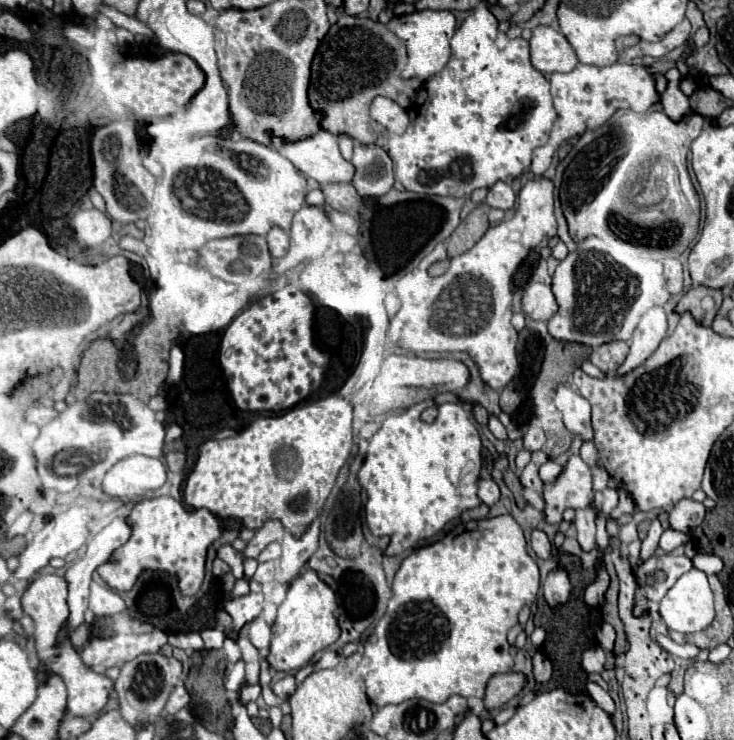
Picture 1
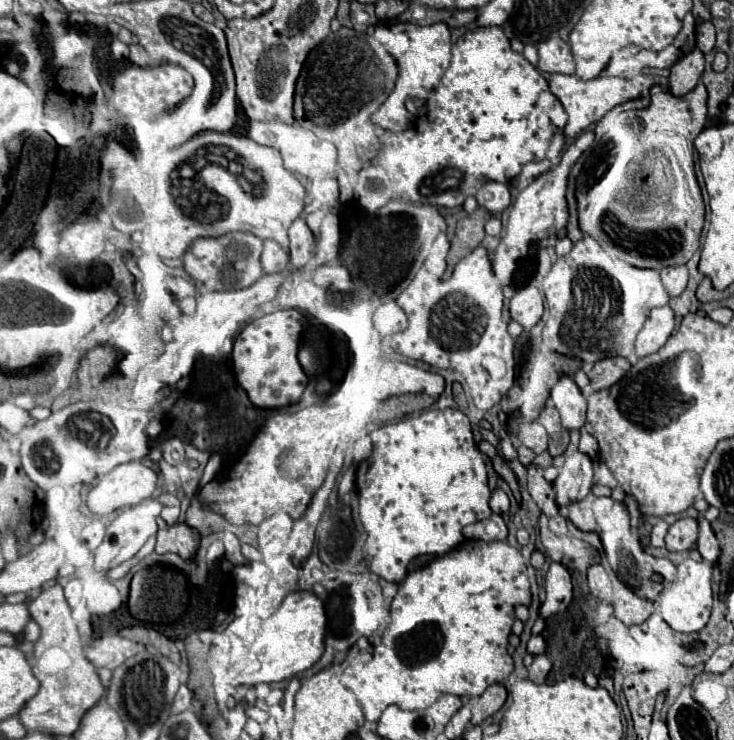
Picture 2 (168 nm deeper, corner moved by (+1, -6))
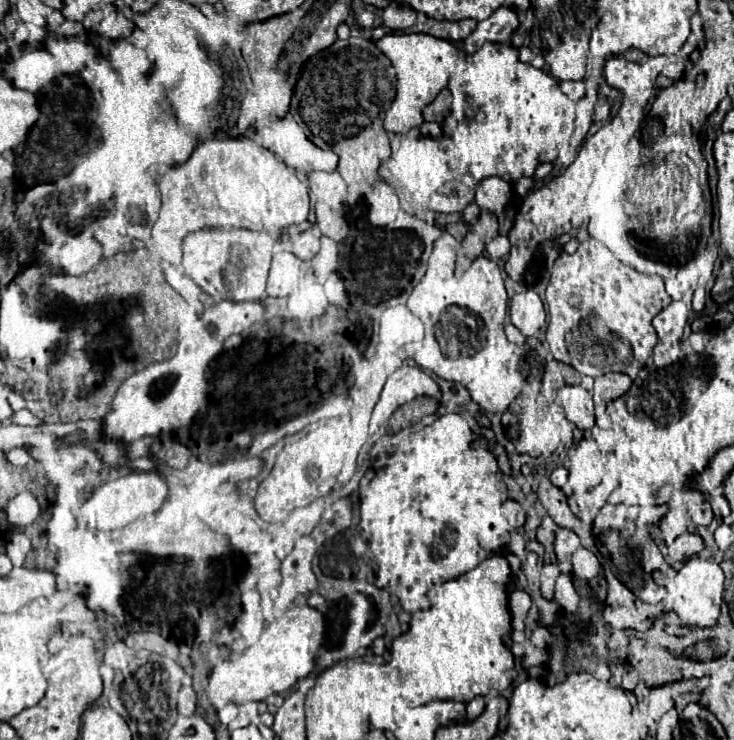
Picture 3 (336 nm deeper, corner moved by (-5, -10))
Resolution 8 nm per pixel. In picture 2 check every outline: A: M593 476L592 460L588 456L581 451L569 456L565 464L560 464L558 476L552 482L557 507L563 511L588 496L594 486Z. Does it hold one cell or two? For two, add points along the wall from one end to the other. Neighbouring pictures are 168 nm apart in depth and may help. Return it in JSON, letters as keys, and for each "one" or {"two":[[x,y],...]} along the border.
{"A":"one"}

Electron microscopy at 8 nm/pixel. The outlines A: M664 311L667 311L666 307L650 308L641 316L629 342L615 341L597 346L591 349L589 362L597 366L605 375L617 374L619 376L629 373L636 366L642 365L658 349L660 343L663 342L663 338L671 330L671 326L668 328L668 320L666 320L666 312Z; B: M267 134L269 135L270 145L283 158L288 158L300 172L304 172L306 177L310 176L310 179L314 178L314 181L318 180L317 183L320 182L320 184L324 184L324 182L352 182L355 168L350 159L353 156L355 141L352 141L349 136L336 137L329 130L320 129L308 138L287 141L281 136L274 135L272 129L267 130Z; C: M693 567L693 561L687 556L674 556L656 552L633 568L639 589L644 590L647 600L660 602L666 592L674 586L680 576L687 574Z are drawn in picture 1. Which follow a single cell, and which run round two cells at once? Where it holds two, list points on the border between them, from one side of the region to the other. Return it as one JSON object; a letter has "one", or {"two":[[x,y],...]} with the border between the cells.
{"A":{"two":[[629,342],[626,357],[617,368],[616,373]]},"B":{"two":[[337,137],[339,152],[349,161]]},"C":"one"}

